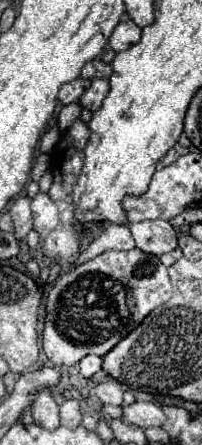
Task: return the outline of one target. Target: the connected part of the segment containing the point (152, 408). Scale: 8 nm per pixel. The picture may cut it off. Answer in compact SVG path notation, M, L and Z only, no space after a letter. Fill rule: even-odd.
M133 403L133 405L123 405L121 421L147 429L147 427L161 427L165 423L165 415L161 407L155 403Z

